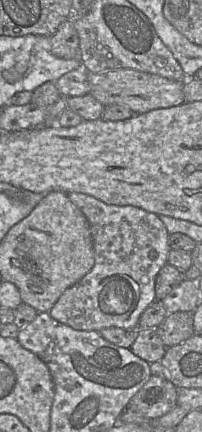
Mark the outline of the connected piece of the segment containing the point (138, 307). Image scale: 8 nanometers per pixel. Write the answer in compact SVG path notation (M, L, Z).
M72 192L65 194L67 194L71 202L81 210L81 212L84 214L89 223L92 235L92 241L93 241L95 264L91 269L91 271L87 273L79 282L77 282L76 284L74 284L73 286L64 291L64 293L60 296L60 298L57 300L57 302L49 311L50 316L53 319L63 324L66 324L76 330L86 330L86 331L94 330L99 332L105 328L137 329L141 315L156 300L156 294L155 294L156 277L159 271L162 269L162 267L167 264L168 254L170 251L170 246L169 246L170 234L168 233L166 226L160 220L158 215L151 212L147 212L145 210L142 210L134 206L108 205L93 196L82 193Z

